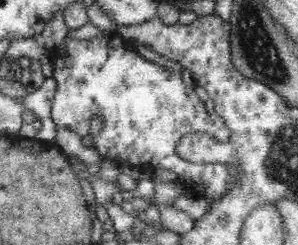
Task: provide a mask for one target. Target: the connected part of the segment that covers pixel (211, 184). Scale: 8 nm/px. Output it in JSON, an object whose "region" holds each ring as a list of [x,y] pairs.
{"region":[[[107,30],[90,39],[66,38],[54,47],[56,55],[52,59],[52,78],[56,80],[56,93],[51,104],[53,121],[58,127],[71,128],[80,138],[84,138],[91,135],[90,119],[96,115],[102,117],[104,126],[100,134],[94,137],[92,145],[102,158],[108,157],[120,167],[138,167],[151,174],[159,168],[178,173],[178,177],[184,177],[186,183],[195,183],[196,187],[201,187],[198,189],[200,197],[205,199],[208,208],[212,207],[212,204],[229,191],[229,185],[234,181],[230,165],[186,162],[174,149],[178,141],[190,131],[209,133],[222,143],[228,142],[231,139],[229,127],[226,127],[221,118],[213,118],[205,112],[204,102],[196,95],[194,87],[188,87],[180,72],[144,58],[136,50],[128,47],[128,43],[115,30]]]}

